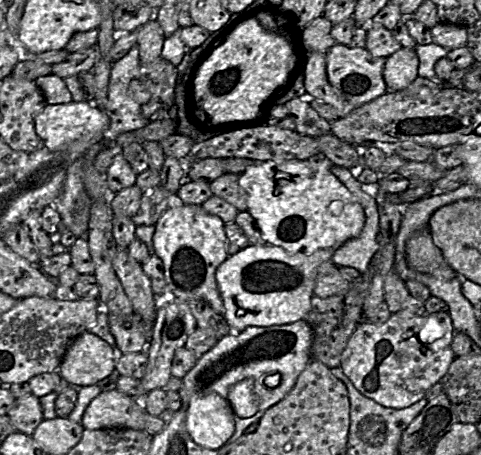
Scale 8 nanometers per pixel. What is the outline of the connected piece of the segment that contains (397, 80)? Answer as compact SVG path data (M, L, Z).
M400 48L387 57L383 69L383 79L387 91L407 88L418 77L419 59L415 49Z

